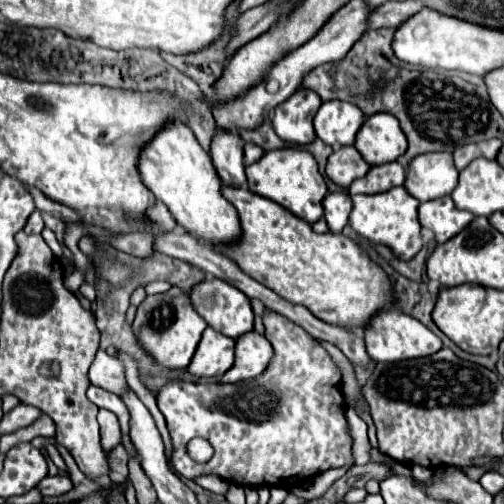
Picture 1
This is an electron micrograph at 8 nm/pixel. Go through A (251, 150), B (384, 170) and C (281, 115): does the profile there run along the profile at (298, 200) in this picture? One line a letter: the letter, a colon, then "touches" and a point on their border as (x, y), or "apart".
A: touches (255, 161)
B: apart
C: touches (295, 145)

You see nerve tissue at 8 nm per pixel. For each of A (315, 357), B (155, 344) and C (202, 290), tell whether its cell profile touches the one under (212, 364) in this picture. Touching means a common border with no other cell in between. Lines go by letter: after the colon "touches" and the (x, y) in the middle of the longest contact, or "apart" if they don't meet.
A: touches (209, 378)
B: touches (196, 347)
C: touches (221, 332)

